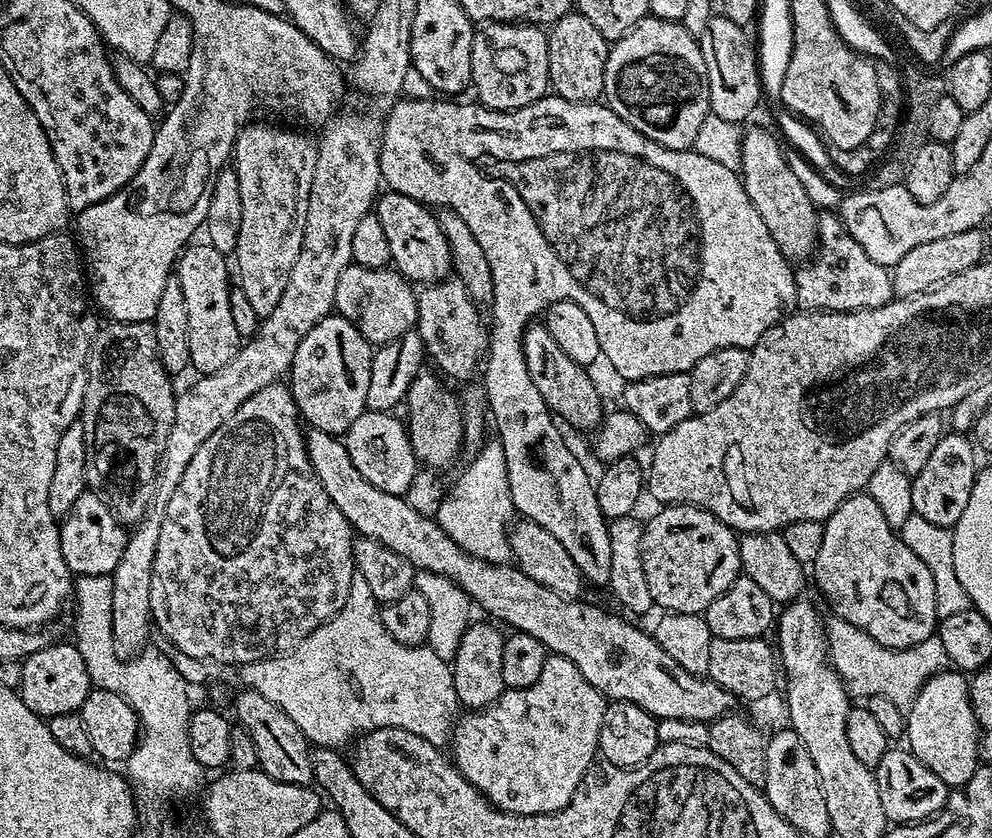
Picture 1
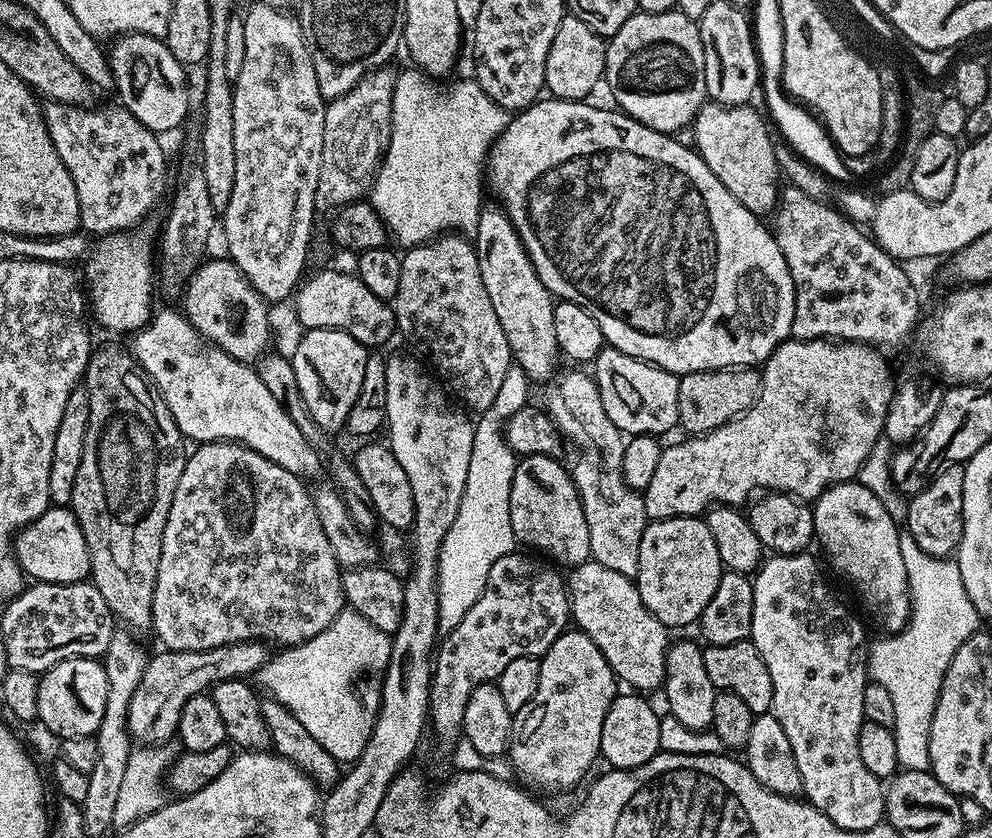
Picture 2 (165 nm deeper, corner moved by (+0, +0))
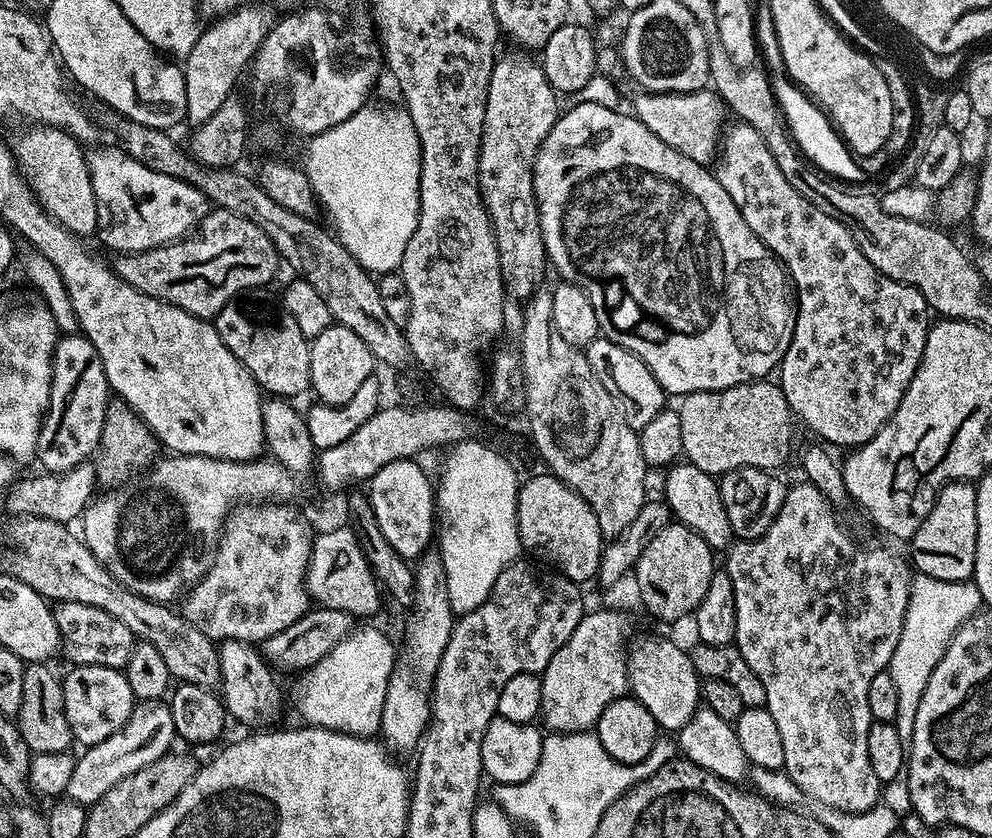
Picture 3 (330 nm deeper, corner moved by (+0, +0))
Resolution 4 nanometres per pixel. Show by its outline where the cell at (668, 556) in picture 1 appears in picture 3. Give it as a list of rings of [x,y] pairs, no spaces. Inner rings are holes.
[[[670,522],[665,528],[658,530],[650,546],[642,550],[634,569],[640,600],[648,607],[649,614],[660,620],[691,617],[706,594],[706,586],[710,586],[714,571],[712,556],[714,549],[685,524]]]

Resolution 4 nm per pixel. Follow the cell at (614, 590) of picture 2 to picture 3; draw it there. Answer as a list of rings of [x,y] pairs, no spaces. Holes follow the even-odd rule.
[[[640,640],[634,644],[628,652],[628,686],[631,695],[642,702],[646,710],[650,710],[657,729],[664,731],[665,728],[668,731],[665,733],[668,734],[679,733],[680,728],[690,722],[690,718],[702,704],[702,677],[696,673],[691,655],[687,651],[683,652],[672,640]]]

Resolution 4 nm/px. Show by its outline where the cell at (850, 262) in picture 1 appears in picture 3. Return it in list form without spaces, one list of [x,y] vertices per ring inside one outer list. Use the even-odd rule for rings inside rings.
[[[739,122],[733,125],[723,129],[714,175],[722,182],[722,190],[730,194],[734,206],[738,206],[742,218],[746,218],[746,226],[754,230],[756,237],[783,264],[796,293],[794,334],[778,365],[780,389],[792,407],[793,417],[799,423],[801,420],[814,435],[821,436],[825,445],[837,444],[843,450],[859,448],[870,442],[894,410],[898,410],[922,362],[930,327],[928,303],[914,286],[906,286],[877,270],[870,258],[858,250],[854,238],[850,238],[850,230],[846,230],[842,222],[834,222],[834,218],[822,214],[818,206],[810,206],[810,202],[786,182],[782,170],[778,170],[778,162],[774,162],[754,126]]]

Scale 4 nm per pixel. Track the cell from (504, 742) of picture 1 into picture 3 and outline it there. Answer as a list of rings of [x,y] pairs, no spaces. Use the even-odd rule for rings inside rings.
[[[589,611],[578,622],[574,634],[550,658],[540,681],[540,716],[549,733],[587,732],[595,729],[602,710],[629,691],[628,620],[620,612]]]

